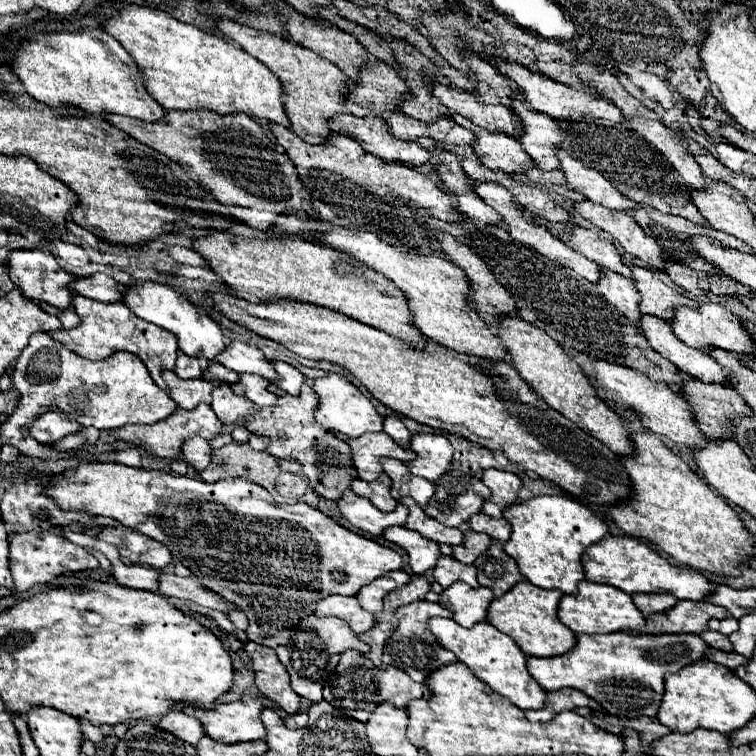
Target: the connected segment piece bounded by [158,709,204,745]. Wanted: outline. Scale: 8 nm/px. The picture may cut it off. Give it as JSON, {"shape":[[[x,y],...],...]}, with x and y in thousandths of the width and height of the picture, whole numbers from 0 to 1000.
{"shape":[[[222,940],[212,956],[209,956],[214,964],[222,964],[228,972],[254,983],[254,985],[262,985],[262,980],[270,975],[270,962],[265,959],[265,954],[259,954],[257,948],[241,943],[241,940]]]}

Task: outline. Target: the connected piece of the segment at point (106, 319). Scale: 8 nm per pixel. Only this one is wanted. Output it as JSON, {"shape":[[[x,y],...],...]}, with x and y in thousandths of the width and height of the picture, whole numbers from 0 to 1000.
{"shape":[[[98,390],[95,396],[95,406],[103,414],[103,419],[108,422],[108,427],[98,435],[77,435],[77,438],[66,438],[63,443],[87,456],[93,464],[98,464],[106,472],[122,475],[122,478],[132,478],[140,475],[146,470],[151,470],[153,464],[172,464],[180,467],[183,472],[188,472],[190,483],[196,485],[204,507],[209,512],[214,512],[217,517],[222,517],[220,507],[214,507],[214,491],[217,488],[230,488],[233,483],[233,467],[235,467],[235,451],[233,443],[212,435],[209,430],[201,430],[180,417],[175,417],[175,411],[164,403],[164,401],[132,401],[108,390]]]}

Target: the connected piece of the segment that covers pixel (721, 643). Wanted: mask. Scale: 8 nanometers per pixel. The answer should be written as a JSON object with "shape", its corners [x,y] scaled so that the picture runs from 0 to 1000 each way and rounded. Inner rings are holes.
{"shape":[[[931,835],[931,837],[926,837],[926,843],[929,843],[939,856],[947,856],[947,858],[952,858],[952,861],[968,861],[966,845],[963,845],[960,840],[955,840],[955,837]]]}

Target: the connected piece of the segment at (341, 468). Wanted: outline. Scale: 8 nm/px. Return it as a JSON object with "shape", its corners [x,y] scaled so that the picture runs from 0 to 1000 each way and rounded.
{"shape":[[[402,507],[402,517],[394,525],[378,520],[370,512],[365,512],[362,520],[368,522],[365,538],[344,541],[331,557],[325,557],[325,567],[331,567],[333,573],[357,578],[354,599],[360,599],[362,604],[370,604],[370,607],[394,610],[402,618],[405,631],[450,631],[450,636],[444,634],[444,642],[437,642],[444,647],[447,647],[447,642],[458,644],[460,639],[466,639],[466,634],[474,634],[474,623],[466,612],[466,597],[463,597],[460,586],[447,581],[439,570],[429,567],[415,554],[415,546],[423,536],[415,515]]]}

